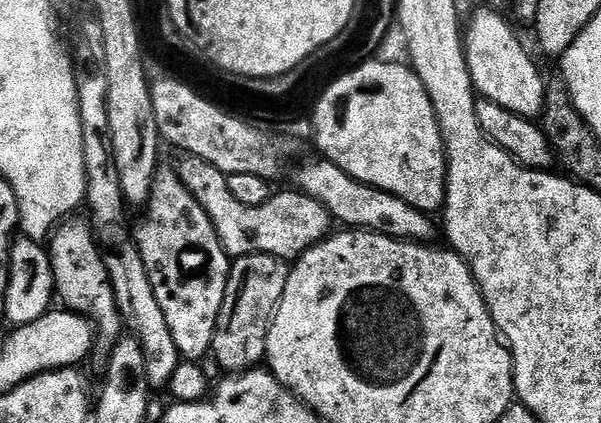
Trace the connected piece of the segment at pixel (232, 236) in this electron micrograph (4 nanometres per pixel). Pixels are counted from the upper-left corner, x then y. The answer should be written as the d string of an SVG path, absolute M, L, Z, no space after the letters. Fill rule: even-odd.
M187 155L179 158L180 182L198 199L202 211L210 215L214 223L214 231L228 252L229 258L245 257L251 253L265 253L281 257L286 262L299 259L307 249L313 249L318 242L329 236L334 220L326 206L310 198L301 191L294 193L273 192L262 206L247 206L238 203L227 187L228 174L218 171L206 159L198 159ZM332 225L332 227L331 227ZM329 228L329 229L328 229Z

